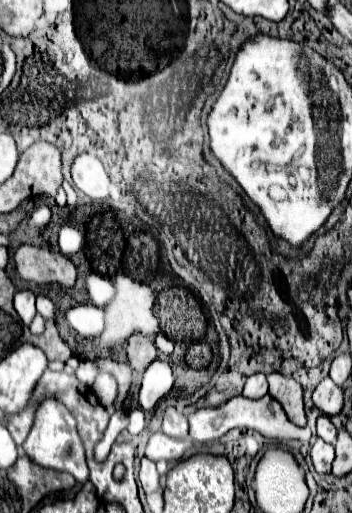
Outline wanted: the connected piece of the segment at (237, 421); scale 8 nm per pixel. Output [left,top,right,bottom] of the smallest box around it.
[188,394,312,444]

